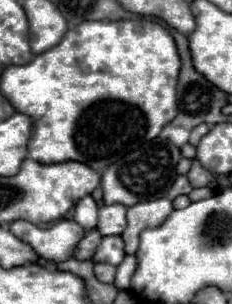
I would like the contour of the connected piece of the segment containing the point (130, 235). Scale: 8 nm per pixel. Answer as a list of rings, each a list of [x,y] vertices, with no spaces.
[[[167,198],[149,200],[149,202],[131,206],[127,210],[127,228],[121,234],[121,238],[125,242],[125,254],[135,254],[135,250],[139,246],[139,234],[147,228],[161,226],[171,212],[173,212],[173,204]]]

